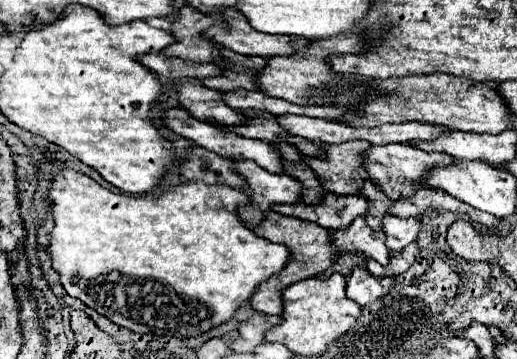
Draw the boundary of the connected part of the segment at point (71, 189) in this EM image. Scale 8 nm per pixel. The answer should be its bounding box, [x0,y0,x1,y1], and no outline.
[46,169,288,337]

